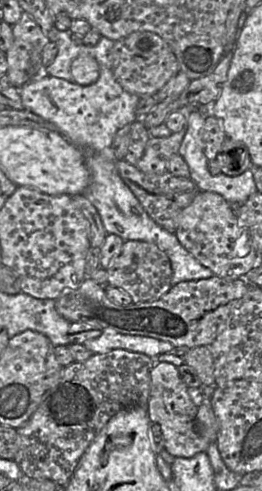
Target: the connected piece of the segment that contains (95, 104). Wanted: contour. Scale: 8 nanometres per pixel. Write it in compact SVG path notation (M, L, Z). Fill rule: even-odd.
M55 26L48 32L48 37L58 47L56 58L39 77L18 87L21 101L25 109L53 123L64 137L83 150L90 174L90 183L83 194L98 210L106 232L116 234L124 241L153 243L165 252L171 262L172 285L212 277L214 273L187 251L174 233L165 230L147 214L116 169L112 143L119 129L136 121L139 96L125 91L114 78L109 52L115 41L102 36L94 46L76 44L67 31L60 31ZM82 55L95 58L100 68L98 80L87 86L74 82L71 74L72 61Z

